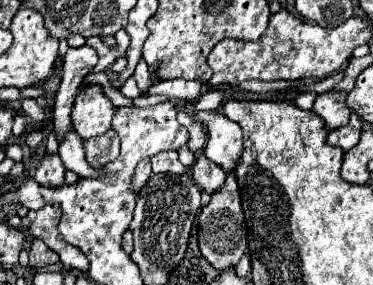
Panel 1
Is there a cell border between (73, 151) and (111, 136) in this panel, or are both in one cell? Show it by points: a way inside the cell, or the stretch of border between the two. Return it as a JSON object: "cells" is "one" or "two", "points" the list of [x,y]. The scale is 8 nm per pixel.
{"cells":"two","points":[[84,142],[84,152],[86,153],[87,163],[89,163],[91,167],[103,169]]}

